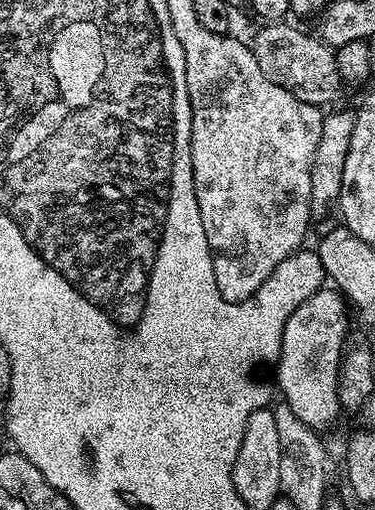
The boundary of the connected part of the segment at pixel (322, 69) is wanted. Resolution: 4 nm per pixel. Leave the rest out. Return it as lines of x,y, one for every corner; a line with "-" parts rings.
289,22
268,23
251,39
251,47
261,72
273,83
284,87
305,103
322,107
331,103
341,92
343,79
337,68
332,47
318,37
305,34

